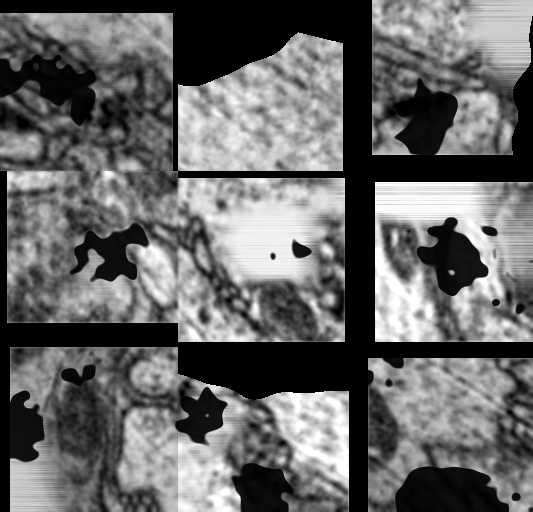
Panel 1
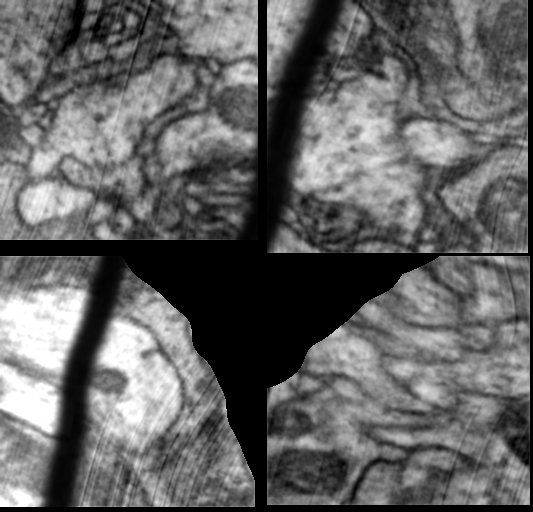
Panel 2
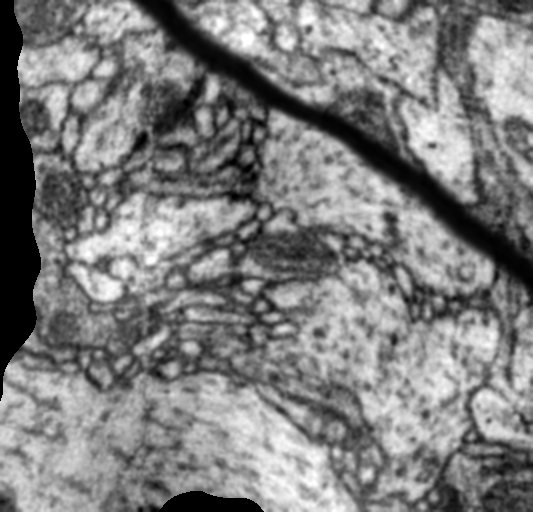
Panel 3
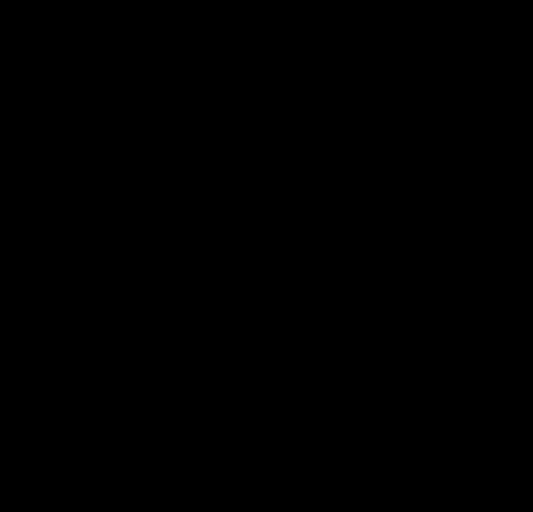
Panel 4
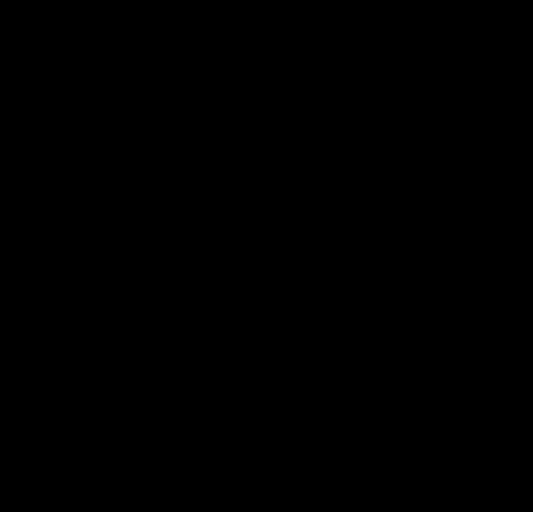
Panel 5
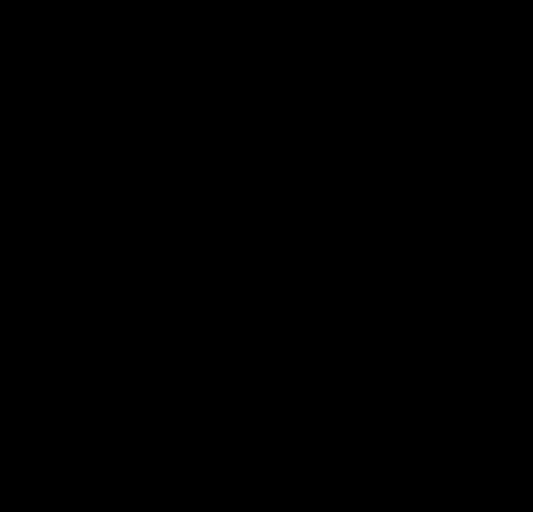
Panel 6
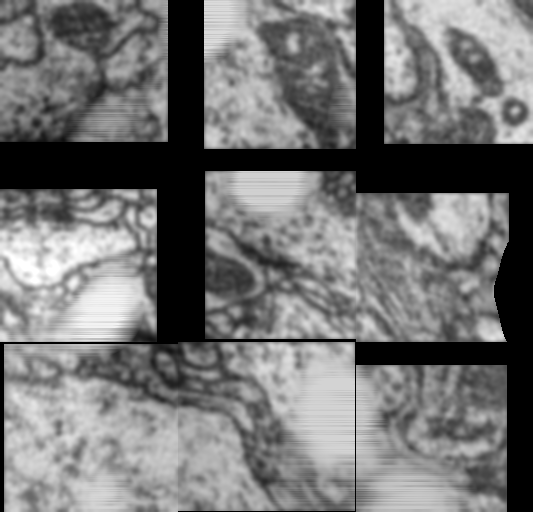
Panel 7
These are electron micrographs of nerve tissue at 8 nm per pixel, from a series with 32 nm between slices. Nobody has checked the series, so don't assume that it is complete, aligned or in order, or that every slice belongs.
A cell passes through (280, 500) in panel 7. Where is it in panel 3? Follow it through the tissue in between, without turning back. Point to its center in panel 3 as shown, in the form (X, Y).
(391, 507)

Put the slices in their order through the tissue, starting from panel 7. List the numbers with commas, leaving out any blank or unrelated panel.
7, 2, 1, 3

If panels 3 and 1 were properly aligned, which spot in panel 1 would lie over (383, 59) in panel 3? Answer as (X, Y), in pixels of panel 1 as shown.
(516, 337)

